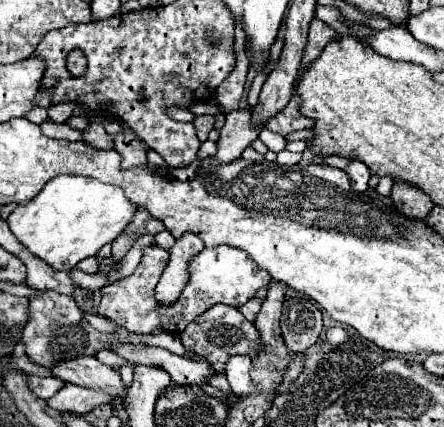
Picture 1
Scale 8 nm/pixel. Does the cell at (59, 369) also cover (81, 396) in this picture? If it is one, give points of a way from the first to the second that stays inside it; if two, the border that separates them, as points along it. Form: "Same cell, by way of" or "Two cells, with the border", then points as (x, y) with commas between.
Two cells, with the border (66, 383), (75, 383), (76, 385), (81, 385), (82, 387), (89, 387), (92, 389), (107, 392), (107, 394), (113, 395), (114, 403)

